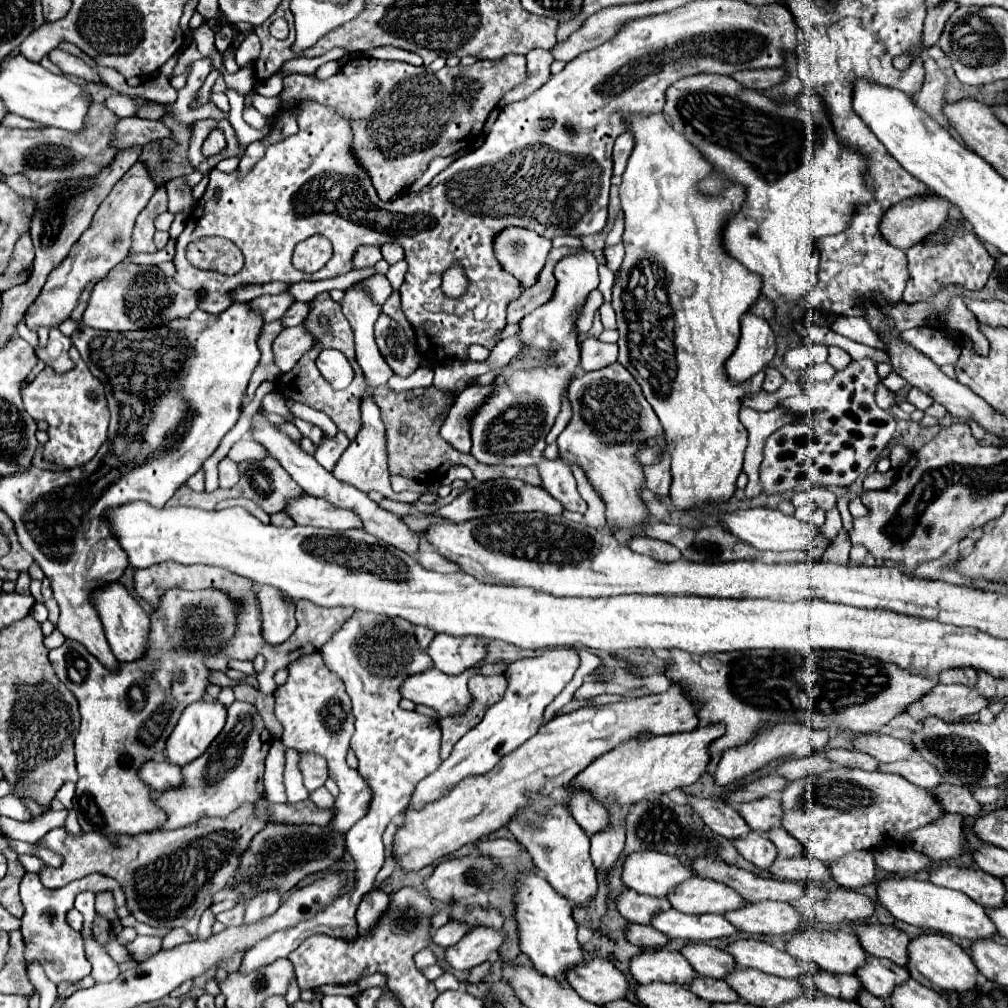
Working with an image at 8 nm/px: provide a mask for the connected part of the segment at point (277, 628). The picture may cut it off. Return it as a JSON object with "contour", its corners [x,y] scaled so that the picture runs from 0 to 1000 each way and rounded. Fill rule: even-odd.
{"contour":[[[260,581],[256,585],[256,597],[260,609],[262,635],[270,641],[282,637],[294,625],[292,597],[270,581]]]}

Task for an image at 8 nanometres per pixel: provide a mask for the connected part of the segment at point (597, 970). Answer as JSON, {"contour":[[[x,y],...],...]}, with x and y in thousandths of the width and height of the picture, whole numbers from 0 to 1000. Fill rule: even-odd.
{"contour":[[[587,950],[585,954],[563,962],[562,972],[573,984],[573,988],[593,998],[619,992],[623,986],[621,968],[599,950]]]}

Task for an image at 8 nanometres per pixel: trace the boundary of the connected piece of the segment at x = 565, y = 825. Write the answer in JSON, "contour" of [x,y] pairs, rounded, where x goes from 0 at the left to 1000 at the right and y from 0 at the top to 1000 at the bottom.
{"contour":[[[530,788],[528,792],[530,792],[528,798],[506,813],[504,823],[510,827],[512,833],[516,833],[522,839],[532,861],[536,863],[538,869],[542,869],[542,873],[554,887],[558,887],[569,899],[585,901],[593,885],[593,873],[583,847],[585,843],[583,827],[571,817],[565,806],[560,800],[554,800],[546,790]]]}

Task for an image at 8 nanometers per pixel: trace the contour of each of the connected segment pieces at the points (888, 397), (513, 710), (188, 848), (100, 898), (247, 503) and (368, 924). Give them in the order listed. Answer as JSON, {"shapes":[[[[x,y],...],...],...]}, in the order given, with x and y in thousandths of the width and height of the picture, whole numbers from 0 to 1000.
{"shapes":[[[[875,379],[869,383],[869,401],[871,401],[875,407],[887,405],[887,403],[889,403],[889,395],[891,395],[891,391],[885,389],[885,387],[881,387]]],[[[552,643],[552,645],[540,645],[536,651],[520,653],[514,657],[504,659],[502,673],[504,683],[500,687],[500,692],[492,698],[488,698],[478,716],[470,720],[466,726],[462,726],[450,740],[444,754],[437,758],[433,766],[429,766],[425,772],[421,772],[413,784],[409,786],[409,794],[403,804],[417,804],[425,796],[431,796],[438,792],[442,786],[446,786],[452,778],[456,778],[460,772],[466,770],[478,770],[484,764],[488,764],[498,750],[512,744],[520,734],[528,732],[534,722],[538,720],[538,706],[540,702],[558,687],[558,683],[567,675],[569,667],[575,661],[573,645],[571,643]]],[[[244,798],[238,800],[234,806],[230,806],[224,812],[200,812],[198,815],[177,821],[177,823],[165,823],[165,825],[147,825],[147,827],[135,827],[135,831],[119,831],[119,835],[111,835],[111,831],[103,831],[103,827],[95,825],[79,825],[77,829],[67,827],[63,819],[52,821],[44,831],[36,835],[38,841],[48,841],[62,849],[62,859],[52,861],[44,857],[40,863],[40,875],[48,881],[62,881],[69,877],[71,873],[83,871],[85,867],[99,865],[105,869],[111,869],[119,875],[119,879],[125,885],[127,901],[131,909],[143,917],[153,919],[196,919],[198,907],[210,897],[210,891],[216,883],[228,877],[230,867],[238,863],[238,853],[242,845],[246,843],[250,831],[264,819],[264,810],[252,808],[252,800]]],[[[103,883],[101,887],[95,887],[95,907],[103,909],[109,915],[119,915],[117,907],[115,907],[115,897],[113,897],[113,889],[109,883]]],[[[238,494],[238,496],[224,496],[224,498],[218,498],[214,504],[226,504],[226,502],[240,502],[240,504],[244,504],[250,512],[254,512],[258,518],[262,518],[262,520],[268,518],[268,516],[266,516],[266,510],[264,510],[258,502],[254,502],[250,496],[242,496],[242,494]]],[[[371,881],[367,883],[359,895],[357,901],[353,903],[353,913],[355,913],[355,923],[361,925],[365,921],[369,921],[373,917],[373,913],[377,911],[377,907],[383,903],[387,895],[387,889],[379,883],[379,881]]]]}

